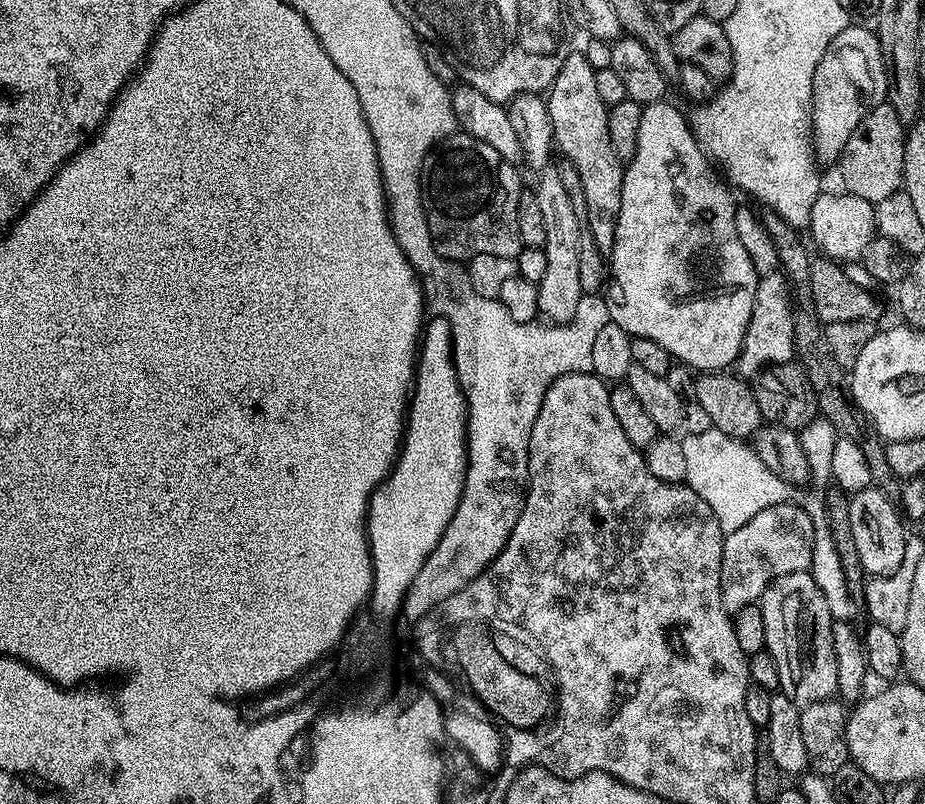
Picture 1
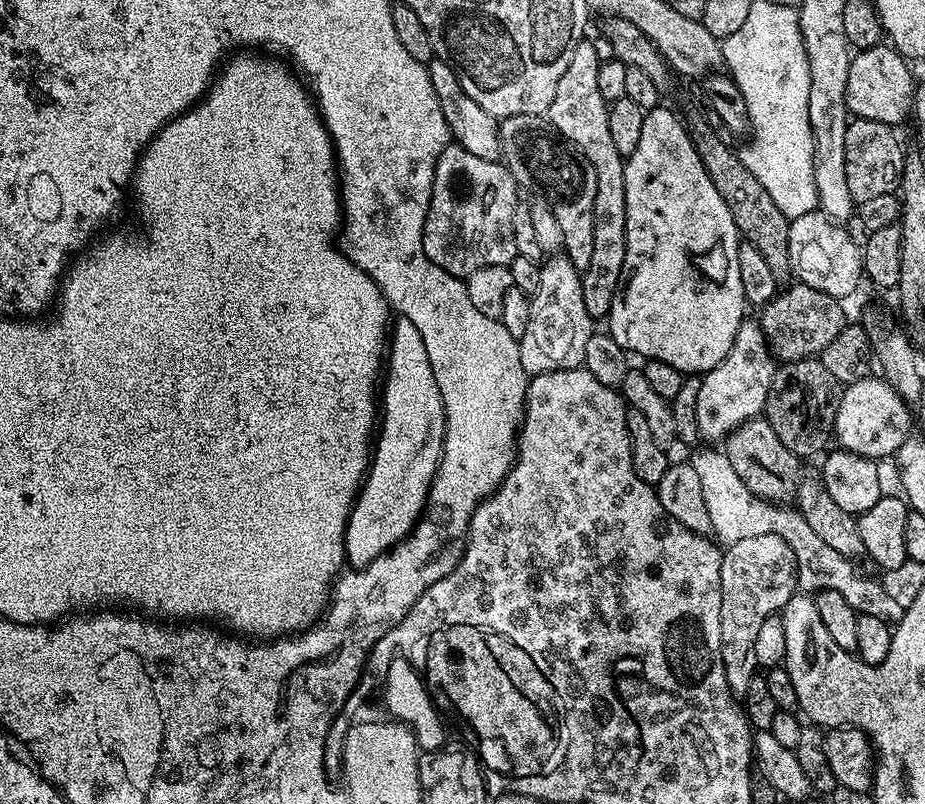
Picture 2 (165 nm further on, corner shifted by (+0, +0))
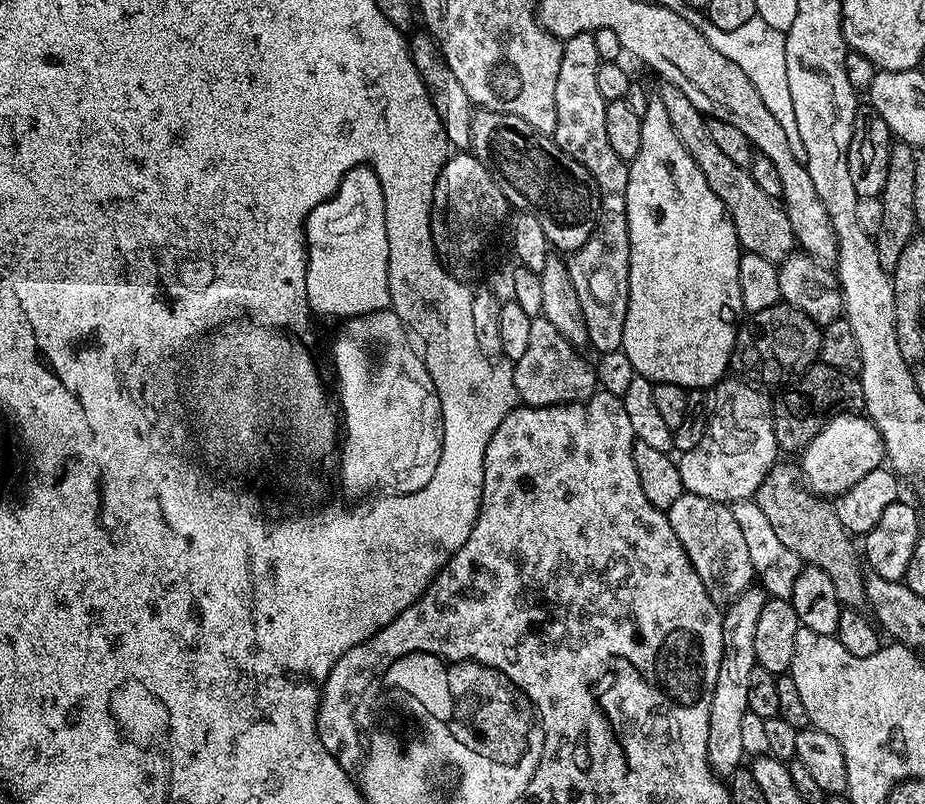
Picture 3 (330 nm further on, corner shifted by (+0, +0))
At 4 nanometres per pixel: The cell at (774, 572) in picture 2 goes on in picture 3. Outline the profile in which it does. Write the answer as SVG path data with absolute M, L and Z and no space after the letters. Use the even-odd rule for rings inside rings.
M763 587L747 588L741 596L727 605L722 616L724 649L710 706L710 734L706 738L708 764L720 778L731 776L733 770L741 767L743 760L740 759L745 759L746 756L742 746L742 718L749 711L746 698L750 690L746 687L746 681L750 678L750 670L754 670L757 664L754 658L754 630L758 627L758 614L762 614L765 599L766 593Z

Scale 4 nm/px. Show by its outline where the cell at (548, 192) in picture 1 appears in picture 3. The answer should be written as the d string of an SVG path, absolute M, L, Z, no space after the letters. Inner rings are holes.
M543 314L532 317L530 342L522 358L514 361L511 369L516 395L529 408L544 408L552 404L574 404L589 400L596 391L596 370L583 360L581 353L554 330Z

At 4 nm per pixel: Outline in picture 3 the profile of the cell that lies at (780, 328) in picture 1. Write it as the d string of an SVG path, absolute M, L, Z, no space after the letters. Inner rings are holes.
M725 378L716 385L714 399L710 404L708 429L702 442L698 442L694 450L683 453L678 460L685 492L698 494L702 498L718 500L729 506L738 500L751 500L755 497L758 486L778 460L776 435L772 421L772 400L764 392L767 391L740 378Z

